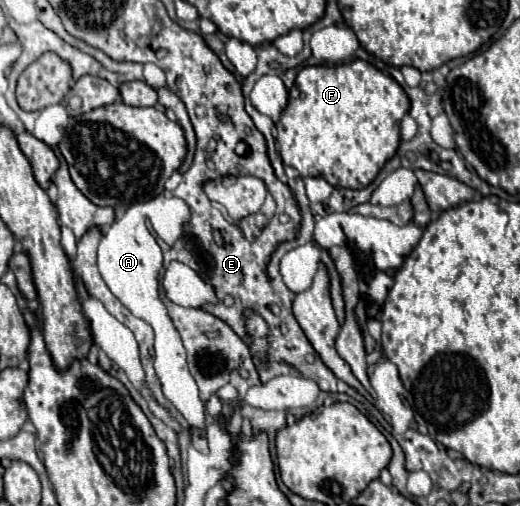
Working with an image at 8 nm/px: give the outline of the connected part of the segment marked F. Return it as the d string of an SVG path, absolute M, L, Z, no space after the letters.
M354 59L352 63L342 63L342 65L316 65L316 67L304 67L298 75L296 75L296 87L300 89L300 93L304 95L302 99L294 99L288 101L286 111L280 115L276 129L278 129L278 153L284 161L284 165L294 167L302 177L324 177L326 181L330 181L330 185L334 187L348 187L348 189L364 189L382 169L382 165L396 153L398 145L400 145L400 119L404 117L404 113L408 113L410 109L410 101L404 93L404 89L390 77L384 75L382 71L378 71L374 65L362 61L362 59Z

